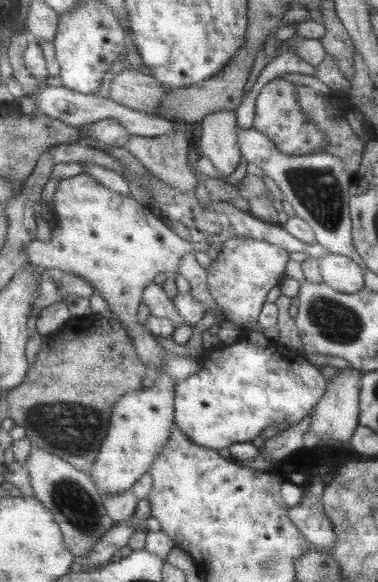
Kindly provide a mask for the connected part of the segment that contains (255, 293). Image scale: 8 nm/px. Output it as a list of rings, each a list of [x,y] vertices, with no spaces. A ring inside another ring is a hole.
[[[233,236],[219,246],[217,259],[207,268],[207,285],[225,320],[240,326],[257,320],[260,307],[272,286],[278,286],[285,272],[288,252],[262,240]]]

